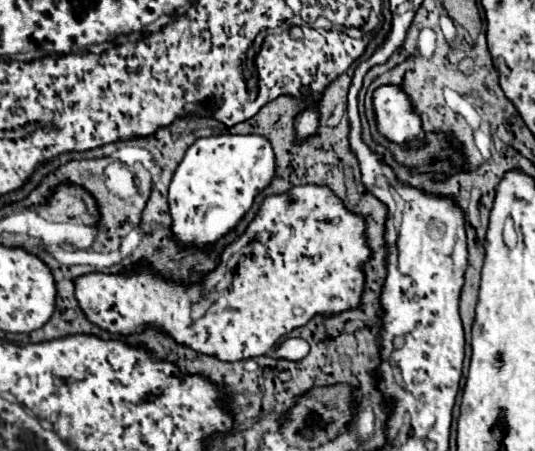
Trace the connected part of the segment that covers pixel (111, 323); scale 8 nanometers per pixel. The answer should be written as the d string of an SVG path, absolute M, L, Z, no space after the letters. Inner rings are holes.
M296 186L286 194L268 196L262 202L254 222L224 250L218 268L206 276L202 286L174 290L172 286L164 286L168 282L154 276L148 268L118 276L94 272L76 278L76 298L86 318L112 334L140 332L146 324L152 324L172 334L178 344L234 362L272 356L276 342L294 328L304 326L314 314L330 316L356 308L364 284L360 268L368 258L370 248L364 240L364 218L350 214L326 186ZM196 310L206 312L196 318Z

